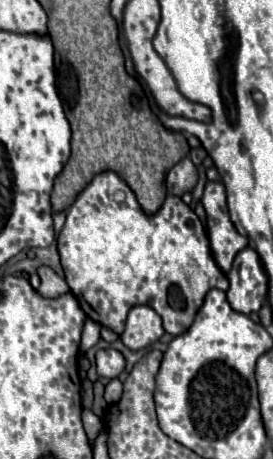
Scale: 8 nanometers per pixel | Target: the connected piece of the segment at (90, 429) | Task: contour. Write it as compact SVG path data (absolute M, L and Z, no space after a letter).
M84 409L84 411L82 411L82 423L84 423L84 429L86 429L86 433L88 433L90 443L94 443L96 435L98 435L98 431L100 431L100 427L102 427L100 417L96 417L90 409Z

